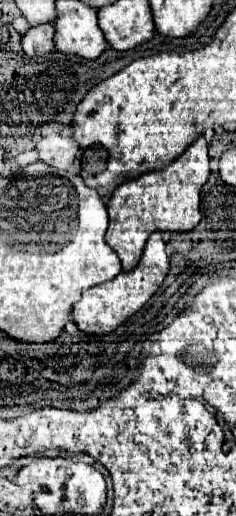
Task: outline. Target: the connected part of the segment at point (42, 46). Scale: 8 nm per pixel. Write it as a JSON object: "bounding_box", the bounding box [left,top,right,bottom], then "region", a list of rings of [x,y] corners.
{"bounding_box":[22,24,54,58],"region":[[[54,24],[30,28],[22,36],[22,50],[30,58],[46,56],[48,52],[52,52],[54,50]]]}

